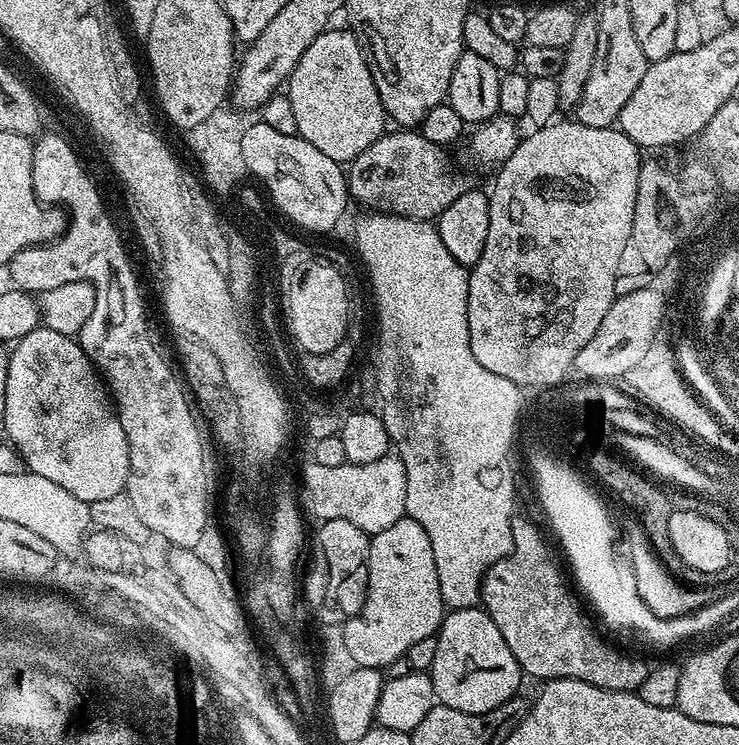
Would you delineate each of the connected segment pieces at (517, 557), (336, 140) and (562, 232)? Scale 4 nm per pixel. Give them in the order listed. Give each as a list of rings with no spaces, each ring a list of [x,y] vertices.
[[[517,515],[512,522],[512,552],[502,558],[492,569],[484,574],[482,589],[482,607],[490,614],[494,626],[498,626],[506,646],[514,654],[521,673],[525,677],[533,676],[539,682],[549,680],[581,680],[615,692],[639,693],[642,682],[646,682],[650,664],[636,656],[627,656],[616,648],[611,648],[598,633],[592,629],[590,621],[584,617],[580,604],[576,601],[577,593],[568,589],[544,536],[527,520]]]
[[[329,27],[302,54],[298,66],[294,66],[292,76],[286,85],[286,95],[290,98],[290,107],[294,110],[294,119],[298,122],[297,136],[301,136],[310,146],[318,146],[326,158],[337,162],[351,162],[366,150],[378,137],[386,131],[386,113],[382,106],[382,98],[378,98],[378,86],[374,86],[372,67],[368,65],[368,57],[364,55],[355,32]]]
[[[575,118],[563,120],[557,119],[551,124],[545,124],[532,130],[532,133],[525,135],[517,144],[514,154],[510,154],[510,158],[506,158],[506,162],[501,164],[495,173],[496,181],[493,182],[492,188],[488,192],[488,201],[490,202],[490,231],[486,233],[486,246],[482,246],[482,258],[478,258],[476,264],[471,265],[468,274],[468,329],[470,330],[470,350],[474,350],[474,358],[478,358],[478,362],[482,366],[486,366],[486,370],[490,370],[490,374],[502,374],[502,378],[510,378],[510,382],[528,388],[543,388],[548,390],[553,386],[559,385],[564,379],[563,376],[573,371],[576,363],[576,355],[578,350],[582,350],[582,346],[586,346],[586,342],[590,342],[590,338],[594,338],[594,330],[598,330],[598,326],[602,326],[602,318],[606,318],[606,310],[610,310],[610,306],[616,301],[616,272],[622,268],[620,259],[624,256],[624,251],[630,248],[632,239],[632,223],[634,222],[635,198],[638,196],[638,180],[639,170],[642,163],[642,149],[639,144],[635,144],[630,138],[626,138],[626,134],[620,131],[619,127],[613,126],[604,129],[594,129],[592,126],[584,125]]]

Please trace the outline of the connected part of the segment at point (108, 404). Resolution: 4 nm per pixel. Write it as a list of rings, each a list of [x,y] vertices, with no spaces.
[[[38,327],[26,338],[11,345],[10,374],[6,378],[6,430],[10,444],[24,459],[23,467],[42,478],[50,478],[54,486],[70,490],[74,498],[89,505],[99,499],[113,497],[128,487],[130,450],[126,446],[126,430],[118,418],[109,389],[91,358],[81,350],[79,343],[58,330]]]

